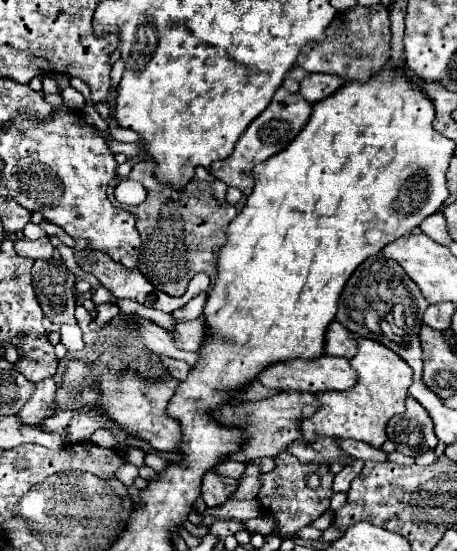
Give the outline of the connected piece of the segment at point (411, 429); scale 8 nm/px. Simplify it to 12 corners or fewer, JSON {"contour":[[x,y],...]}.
{"contour":[[412,397],[388,421],[396,451],[416,455],[438,443],[432,419]]}

